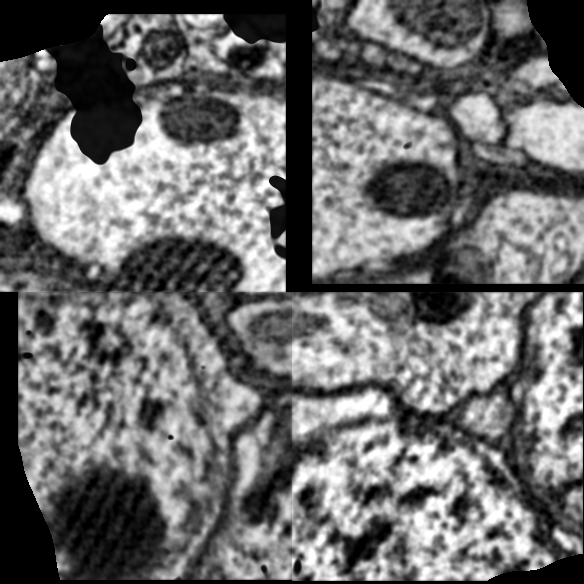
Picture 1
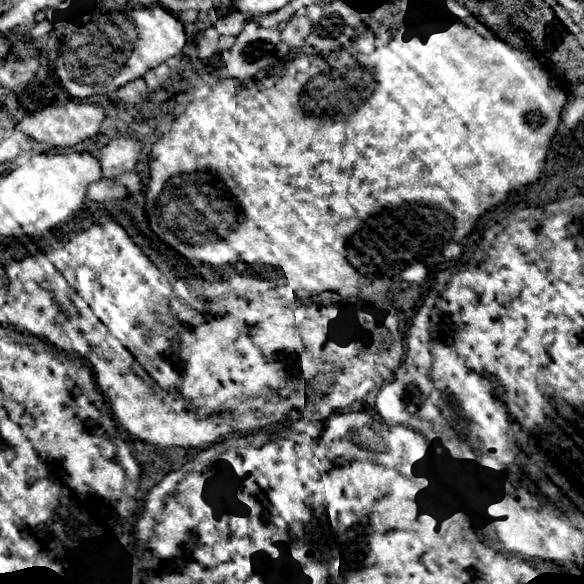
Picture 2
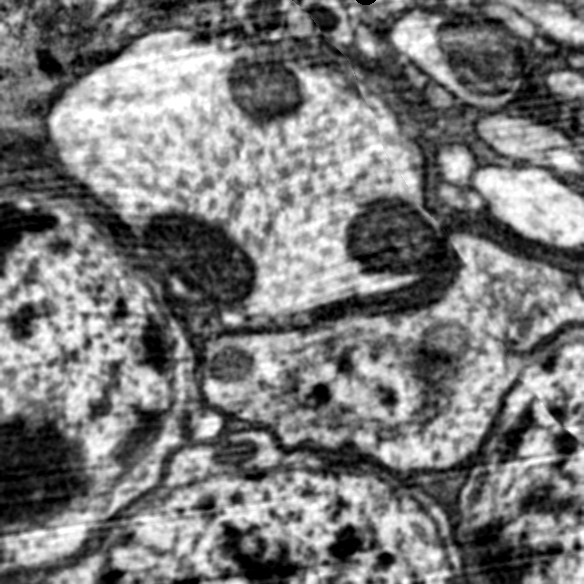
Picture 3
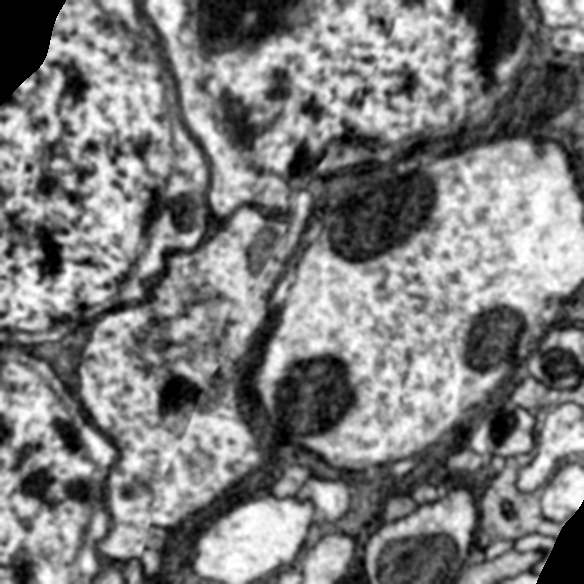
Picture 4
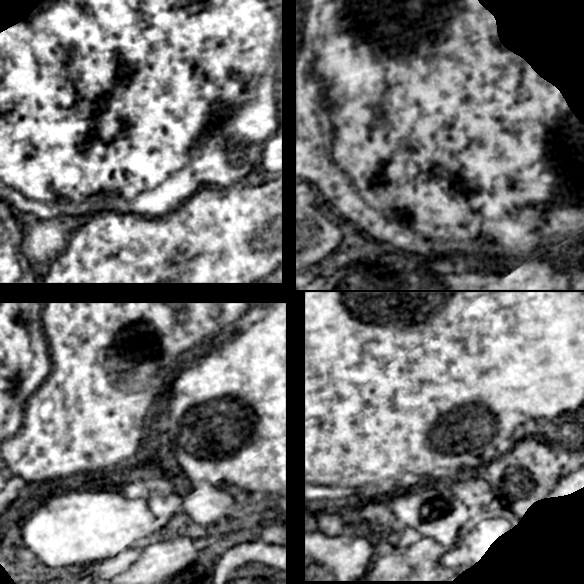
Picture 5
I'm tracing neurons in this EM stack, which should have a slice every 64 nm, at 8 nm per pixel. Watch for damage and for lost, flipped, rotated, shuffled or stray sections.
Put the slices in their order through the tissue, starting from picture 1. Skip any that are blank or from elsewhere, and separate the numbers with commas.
1, 5, 4, 3, 2

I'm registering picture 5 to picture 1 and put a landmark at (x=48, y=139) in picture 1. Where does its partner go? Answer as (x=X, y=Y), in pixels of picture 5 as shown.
(x=583, y=359)

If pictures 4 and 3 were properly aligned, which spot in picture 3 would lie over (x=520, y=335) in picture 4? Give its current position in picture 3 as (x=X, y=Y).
(x=256, y=64)

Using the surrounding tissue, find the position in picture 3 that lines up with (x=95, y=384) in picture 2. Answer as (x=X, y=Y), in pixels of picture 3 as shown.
(x=505, y=407)

